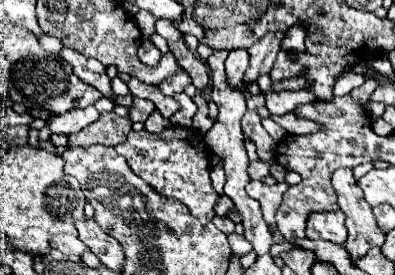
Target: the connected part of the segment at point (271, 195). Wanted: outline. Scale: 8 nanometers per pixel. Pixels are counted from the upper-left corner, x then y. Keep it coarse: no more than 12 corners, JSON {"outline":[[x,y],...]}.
{"outline":[[261,181],[247,185],[247,195],[261,203],[263,217],[269,227],[283,193],[289,185],[276,183],[273,187]]}

